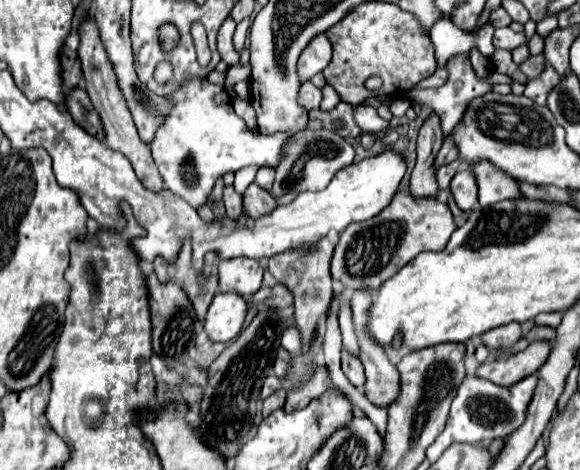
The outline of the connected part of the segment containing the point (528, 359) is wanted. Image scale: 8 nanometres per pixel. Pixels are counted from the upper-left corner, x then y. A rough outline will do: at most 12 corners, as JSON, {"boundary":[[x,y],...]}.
{"boundary":[[534,341],[508,359],[480,365],[476,375],[512,387],[550,355],[550,343]]}

